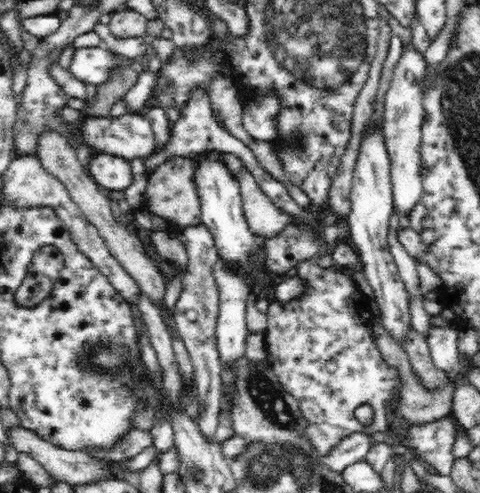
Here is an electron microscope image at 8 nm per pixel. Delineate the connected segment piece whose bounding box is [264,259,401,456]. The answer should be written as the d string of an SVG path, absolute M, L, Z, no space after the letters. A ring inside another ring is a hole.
M314 259L301 260L296 266L296 274L308 287L299 298L286 302L272 301L267 309L267 328L264 341L268 352L272 372L278 377L284 390L297 401L304 417L308 421L306 437L314 443L321 456L329 454L336 444L356 431L374 434L386 432L389 428L390 413L388 401L401 389L401 380L396 370L386 364L379 352L373 334L370 299L362 294L353 278L332 268L320 268ZM368 403L374 409L372 424L360 424L354 416L354 410L360 404Z

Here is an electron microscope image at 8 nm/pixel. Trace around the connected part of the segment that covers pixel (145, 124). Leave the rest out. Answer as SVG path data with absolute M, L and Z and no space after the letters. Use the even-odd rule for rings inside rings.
M126 111L119 117L88 117L75 126L76 131L80 132L84 143L88 144L93 150L100 153L106 153L128 160L135 158L143 158L161 150L156 147L156 139L154 139L154 131L145 114L136 114Z

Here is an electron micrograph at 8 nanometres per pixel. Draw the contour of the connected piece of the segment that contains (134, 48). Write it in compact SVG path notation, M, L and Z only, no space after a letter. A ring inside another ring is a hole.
M98 22L95 24L95 32L100 36L102 45L113 54L134 60L136 56L145 55L149 61L148 70L159 71L163 61L159 59L151 45L150 38L146 35L141 37L118 38L109 29L109 25Z

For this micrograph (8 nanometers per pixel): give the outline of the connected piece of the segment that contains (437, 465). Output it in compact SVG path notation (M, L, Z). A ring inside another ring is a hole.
M446 416L432 423L409 424L402 442L436 473L448 476L457 459L452 453L456 438L457 426Z

